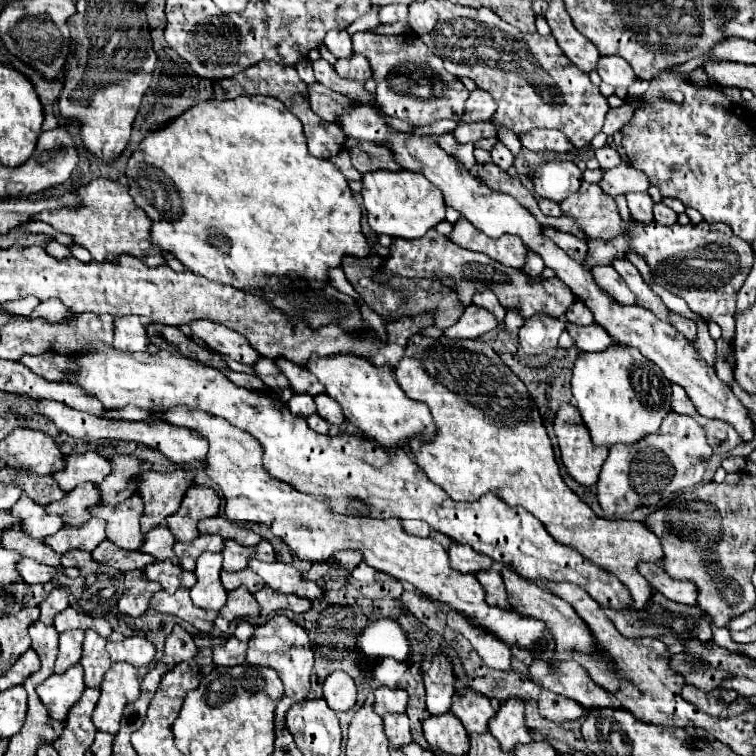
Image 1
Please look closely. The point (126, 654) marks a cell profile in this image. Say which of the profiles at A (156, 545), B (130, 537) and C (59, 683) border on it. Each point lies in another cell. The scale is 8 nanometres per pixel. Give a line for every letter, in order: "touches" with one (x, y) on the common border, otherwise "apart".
A: apart
B: apart
C: apart

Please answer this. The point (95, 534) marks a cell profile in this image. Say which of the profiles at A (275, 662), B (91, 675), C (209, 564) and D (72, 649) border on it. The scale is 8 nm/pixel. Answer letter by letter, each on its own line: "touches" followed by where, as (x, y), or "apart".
A: apart
B: apart
C: apart
D: apart

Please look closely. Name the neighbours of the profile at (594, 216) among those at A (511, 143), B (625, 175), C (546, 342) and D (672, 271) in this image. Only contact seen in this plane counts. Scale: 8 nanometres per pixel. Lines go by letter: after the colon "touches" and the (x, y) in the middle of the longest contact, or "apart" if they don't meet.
A: apart
B: touches (604, 191)
C: apart
D: touches (604, 240)

